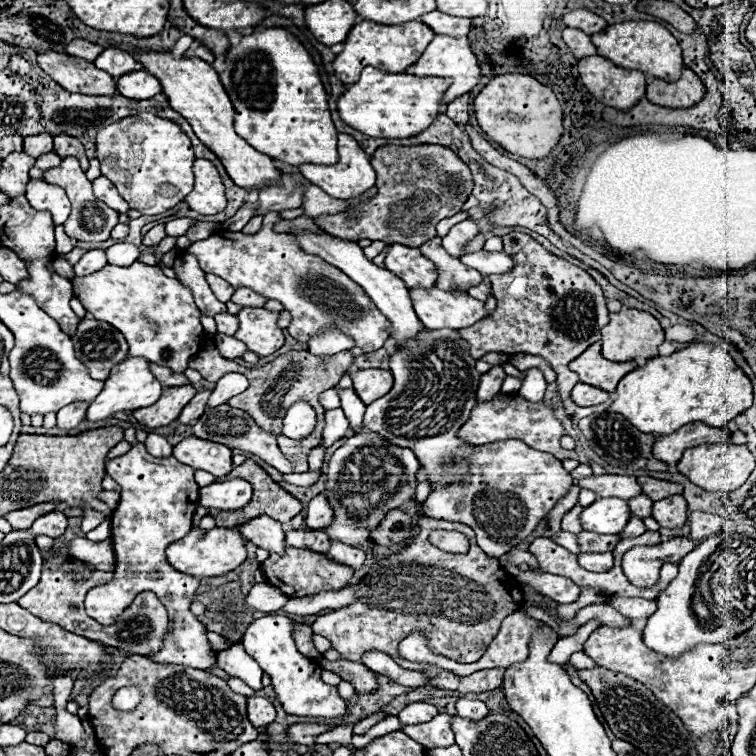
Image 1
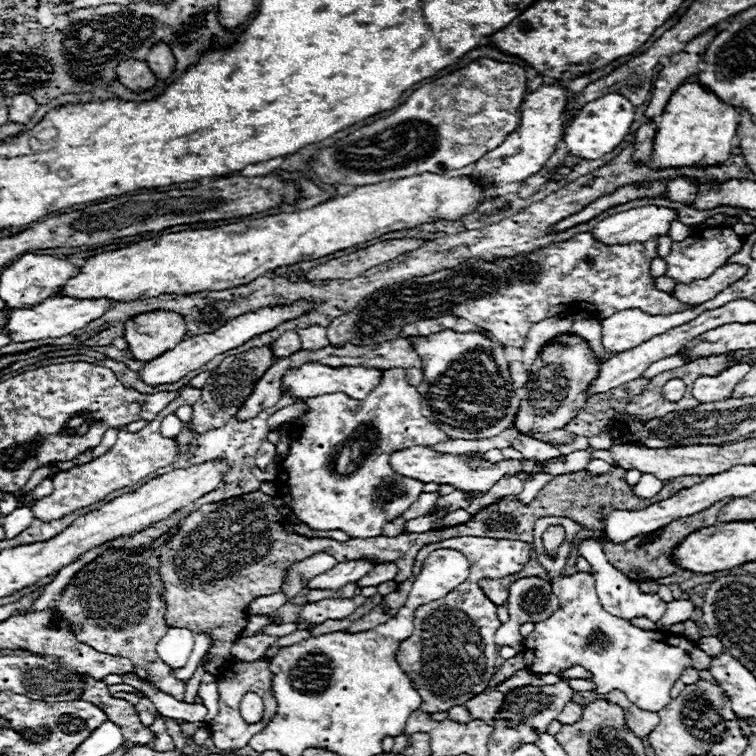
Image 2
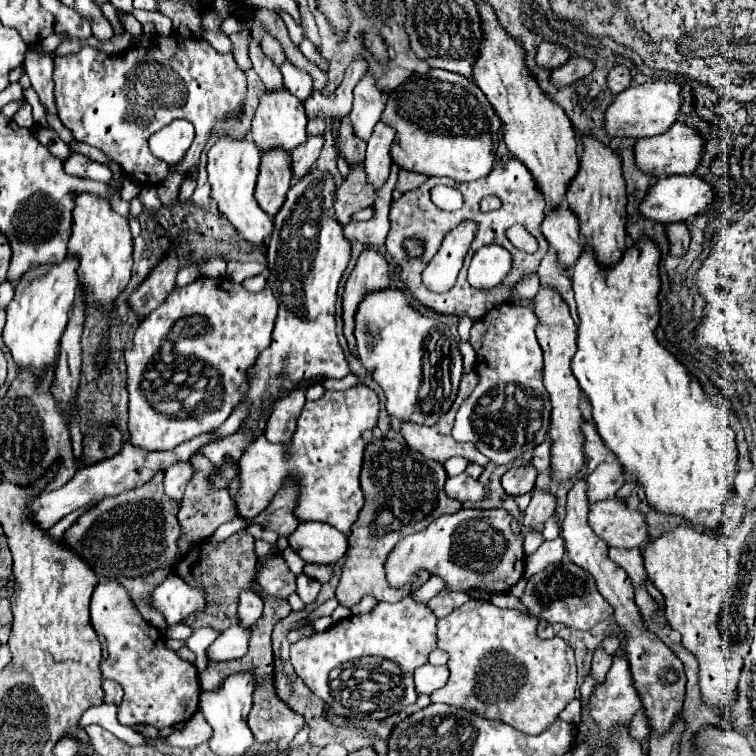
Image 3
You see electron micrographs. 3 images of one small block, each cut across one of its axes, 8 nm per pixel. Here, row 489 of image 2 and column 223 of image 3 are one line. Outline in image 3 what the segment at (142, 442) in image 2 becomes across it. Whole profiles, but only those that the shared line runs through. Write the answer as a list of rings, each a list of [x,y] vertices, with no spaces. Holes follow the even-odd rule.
[[[178,34],[170,36],[154,36],[152,46],[148,50],[126,50],[118,58],[110,58],[108,54],[84,44],[74,54],[54,54],[54,82],[56,82],[56,106],[60,122],[72,130],[78,142],[90,144],[102,150],[108,158],[118,162],[122,170],[140,186],[158,186],[162,184],[170,172],[188,174],[194,166],[198,166],[200,152],[214,132],[214,122],[226,118],[238,118],[246,100],[246,74],[238,68],[232,54],[216,52],[208,42],[200,38],[184,38]],[[176,118],[190,120],[196,128],[196,138],[186,152],[184,160],[178,166],[170,166],[148,150],[148,138],[170,124]]]

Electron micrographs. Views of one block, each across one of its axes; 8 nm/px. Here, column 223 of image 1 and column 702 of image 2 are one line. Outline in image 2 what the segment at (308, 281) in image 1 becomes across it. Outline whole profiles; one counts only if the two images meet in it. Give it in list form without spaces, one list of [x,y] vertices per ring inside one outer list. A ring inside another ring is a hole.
[[[706,228],[682,242],[672,244],[672,252],[664,258],[666,260],[666,276],[674,282],[690,282],[694,278],[708,278],[716,268],[724,266],[732,252],[740,250],[742,242],[740,236],[732,228]]]

